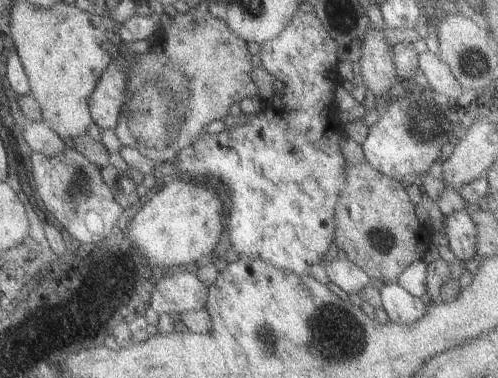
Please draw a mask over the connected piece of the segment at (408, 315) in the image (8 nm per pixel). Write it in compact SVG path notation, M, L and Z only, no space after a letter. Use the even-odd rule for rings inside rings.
M396 282L379 286L377 292L385 314L395 324L411 324L425 314L425 306L421 299L413 298Z

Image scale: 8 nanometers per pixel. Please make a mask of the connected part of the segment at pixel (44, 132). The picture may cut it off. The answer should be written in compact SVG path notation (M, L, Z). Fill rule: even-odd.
M25 119L21 126L21 134L27 146L33 152L40 152L43 156L55 156L65 150L63 140L47 126L45 121L32 121Z

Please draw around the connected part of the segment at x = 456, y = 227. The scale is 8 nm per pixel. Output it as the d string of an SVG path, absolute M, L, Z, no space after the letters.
M465 209L449 212L444 216L443 233L449 250L459 260L465 262L476 254L475 250L475 226Z

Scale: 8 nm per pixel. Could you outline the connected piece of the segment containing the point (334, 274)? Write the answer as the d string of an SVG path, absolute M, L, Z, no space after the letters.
M338 257L321 260L321 268L325 270L327 278L337 288L351 294L351 292L360 292L369 283L368 276L355 264L351 264L347 259Z

